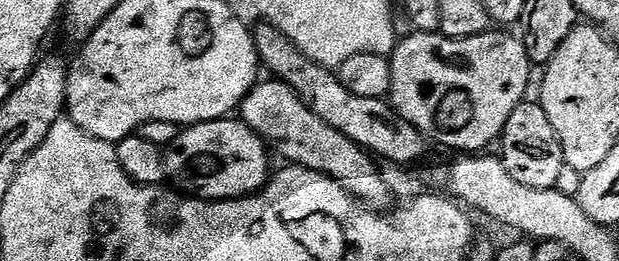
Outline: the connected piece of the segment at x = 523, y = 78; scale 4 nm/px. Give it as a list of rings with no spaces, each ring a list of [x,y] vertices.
[[[491,30],[480,34],[476,38],[448,38],[438,32],[416,32],[411,31],[410,35],[403,36],[397,41],[393,52],[390,53],[388,59],[390,62],[390,69],[392,70],[392,80],[390,86],[390,94],[388,97],[388,103],[391,108],[395,108],[400,114],[400,118],[404,118],[409,124],[415,124],[418,127],[422,135],[434,140],[438,144],[443,144],[446,148],[458,148],[462,144],[461,151],[466,154],[478,154],[486,148],[490,143],[497,141],[501,137],[504,126],[508,122],[508,118],[512,118],[512,110],[516,110],[516,106],[520,106],[527,99],[526,87],[530,84],[530,71],[532,71],[532,65],[528,54],[526,53],[525,43],[521,39],[518,40],[514,36],[509,36],[509,31],[506,30]]]

